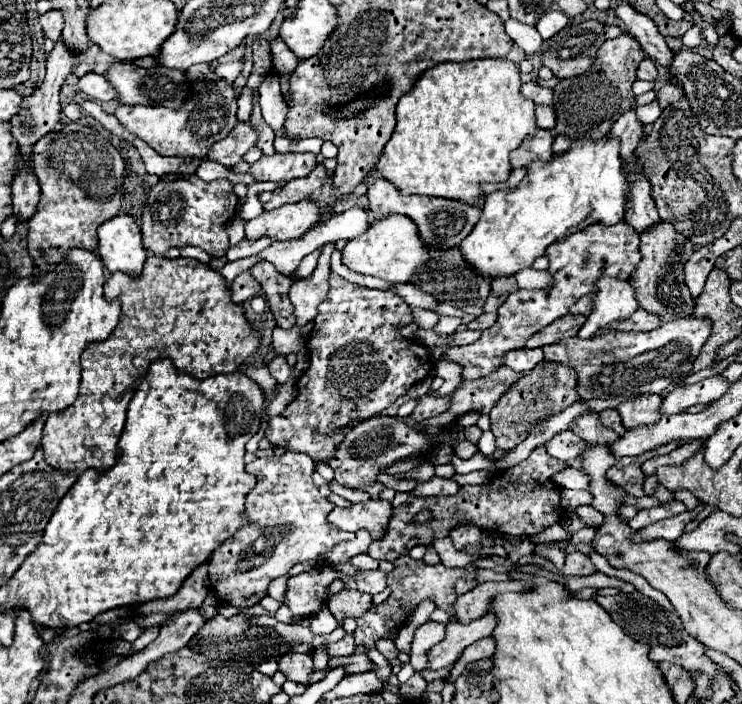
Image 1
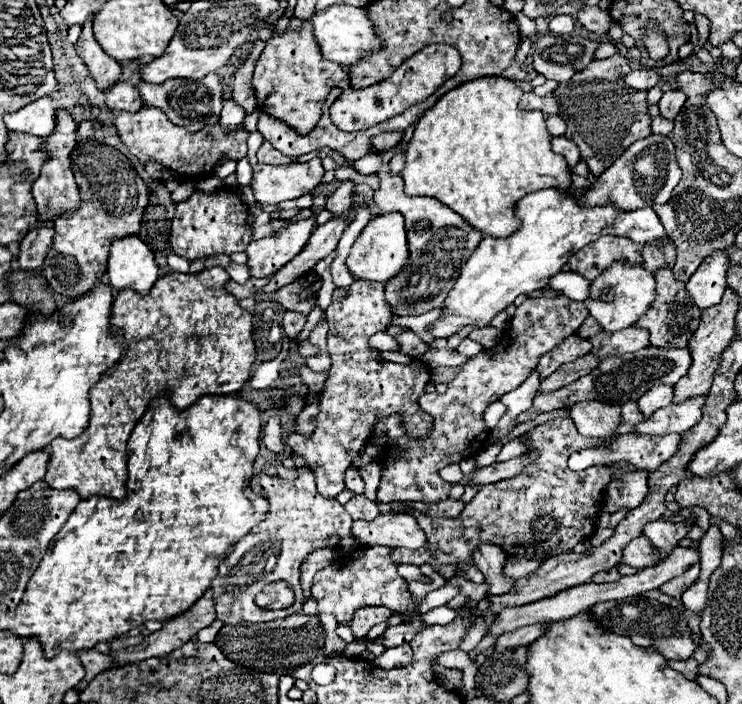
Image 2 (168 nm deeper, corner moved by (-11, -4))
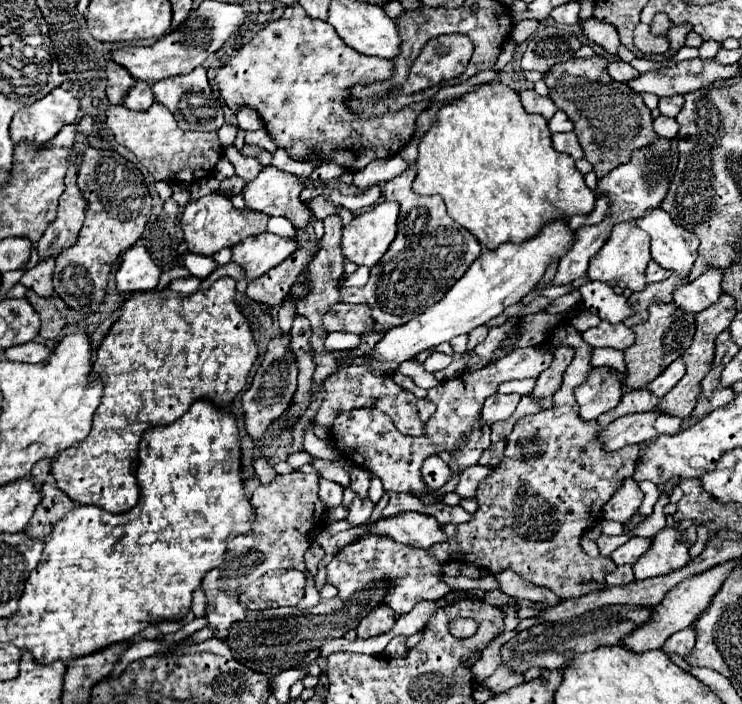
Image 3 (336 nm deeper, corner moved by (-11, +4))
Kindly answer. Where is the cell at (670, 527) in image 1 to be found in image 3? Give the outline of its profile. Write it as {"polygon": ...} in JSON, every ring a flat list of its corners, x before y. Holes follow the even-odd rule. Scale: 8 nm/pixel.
{"polygon":[[629,538,629,542,625,542,623,546,619,546,611,558,615,556,615,564,623,566,623,564,635,564,647,550,649,550,651,540,649,538]]}

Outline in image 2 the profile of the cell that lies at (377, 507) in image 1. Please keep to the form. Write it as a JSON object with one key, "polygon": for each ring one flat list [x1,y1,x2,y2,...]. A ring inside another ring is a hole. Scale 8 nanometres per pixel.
{"polygon":[[387,512,375,520,355,520,351,528,359,544,387,546,387,548,421,548,425,532,419,528,411,512]]}

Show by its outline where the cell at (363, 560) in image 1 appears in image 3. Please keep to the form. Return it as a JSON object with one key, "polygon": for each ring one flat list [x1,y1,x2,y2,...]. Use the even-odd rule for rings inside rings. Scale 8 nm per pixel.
{"polygon":[[443,576,443,580,453,588,453,590,471,590,471,578,465,578,465,576,457,576,457,578,449,578,449,576]]}

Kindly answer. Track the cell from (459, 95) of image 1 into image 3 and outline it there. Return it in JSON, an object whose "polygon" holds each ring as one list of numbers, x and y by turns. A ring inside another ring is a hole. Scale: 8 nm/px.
{"polygon":[[481,84,457,102,443,106,437,122,429,128,419,144,417,178,413,190,421,196,439,194,449,206,449,216,467,228,477,242,495,250,505,242,525,242,535,238,543,226,555,220,569,220,575,214,591,214,595,192,585,186,583,174,577,172,575,160,557,152,551,146,551,132,541,116,531,116,523,110,519,94,505,84]]}

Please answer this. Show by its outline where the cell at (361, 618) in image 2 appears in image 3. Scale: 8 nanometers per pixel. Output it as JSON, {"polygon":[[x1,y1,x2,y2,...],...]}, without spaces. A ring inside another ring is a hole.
{"polygon":[[381,604,359,622,357,634,359,638,373,638,373,636,389,632,393,624,395,624,395,612,387,604]]}

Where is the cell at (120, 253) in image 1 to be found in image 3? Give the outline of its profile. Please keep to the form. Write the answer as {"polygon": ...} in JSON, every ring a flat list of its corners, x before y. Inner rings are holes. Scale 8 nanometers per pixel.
{"polygon":[[133,246,123,254,121,268,115,274,117,290,121,294,149,292,155,290,161,270,151,260,149,252,143,246]]}

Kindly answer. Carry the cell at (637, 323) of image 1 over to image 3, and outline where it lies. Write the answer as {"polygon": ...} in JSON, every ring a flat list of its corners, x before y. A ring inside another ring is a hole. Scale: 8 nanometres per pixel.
{"polygon":[[601,322,599,326,583,332,583,340,587,340,587,344,591,344,593,348,607,346,607,348,615,348,615,350,625,350,635,342,635,334,625,324]]}

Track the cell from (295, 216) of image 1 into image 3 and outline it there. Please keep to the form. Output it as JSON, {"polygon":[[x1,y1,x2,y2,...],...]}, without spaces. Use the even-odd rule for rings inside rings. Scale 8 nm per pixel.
{"polygon":[[267,232,263,236,251,236,251,238,235,244,231,248,231,252,233,252,231,260,245,270,247,280,255,280,261,274,269,272,271,268,279,266,295,250,297,250,297,244,293,240]]}

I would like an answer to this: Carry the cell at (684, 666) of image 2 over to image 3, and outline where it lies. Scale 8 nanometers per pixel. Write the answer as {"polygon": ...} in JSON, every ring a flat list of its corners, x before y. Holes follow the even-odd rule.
{"polygon":[[685,628,685,630,673,634,667,640,667,644,663,646,663,652,665,654,677,652,679,656,687,656,687,652,691,652,693,646,695,646,695,630,693,628]]}

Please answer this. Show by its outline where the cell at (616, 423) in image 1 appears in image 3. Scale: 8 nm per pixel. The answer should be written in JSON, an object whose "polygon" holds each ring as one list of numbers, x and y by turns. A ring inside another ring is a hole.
{"polygon":[[635,390,635,392,627,392,623,394,621,402,611,410,611,412,605,412,597,418,597,424,601,428,605,428,607,424,611,424,613,420,621,418,621,416,627,416,627,414,637,414,637,412,651,412,655,406,657,406,659,398,655,394,651,394,649,390]]}

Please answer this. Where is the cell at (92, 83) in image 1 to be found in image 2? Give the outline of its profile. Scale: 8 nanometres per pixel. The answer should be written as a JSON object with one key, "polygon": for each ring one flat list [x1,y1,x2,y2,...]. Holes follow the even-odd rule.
{"polygon":[[117,82,111,88,103,90,103,94,105,94,105,104,111,110,137,112,143,106,143,100,141,100,137,88,129,82]]}

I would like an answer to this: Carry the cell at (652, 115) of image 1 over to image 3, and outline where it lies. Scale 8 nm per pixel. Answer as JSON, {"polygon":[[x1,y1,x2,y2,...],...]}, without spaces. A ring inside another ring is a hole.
{"polygon":[[659,116,655,122,655,132,663,138,675,138,677,136,677,130,679,130,679,124,675,118,667,118,667,116]]}

